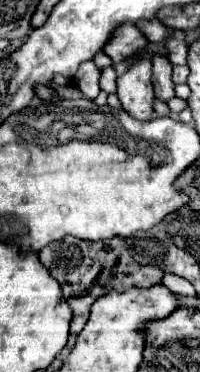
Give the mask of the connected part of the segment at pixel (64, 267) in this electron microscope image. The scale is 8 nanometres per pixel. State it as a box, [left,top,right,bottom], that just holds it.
[40,236,164,336]

